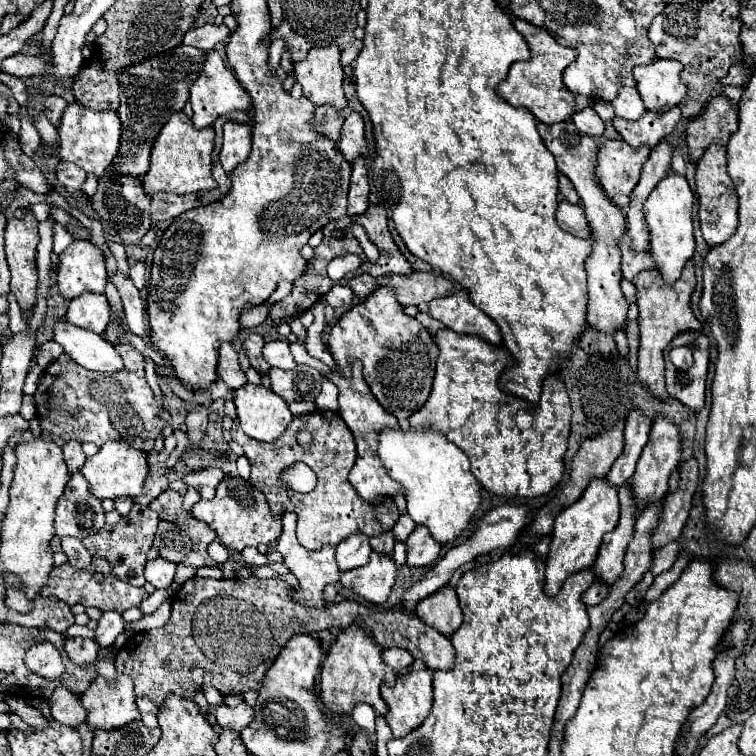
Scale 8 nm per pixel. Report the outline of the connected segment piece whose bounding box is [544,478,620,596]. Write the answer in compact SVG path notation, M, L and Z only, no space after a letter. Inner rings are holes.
M594 478L590 482L590 486L586 488L586 492L582 494L582 498L556 516L550 552L548 552L548 558L546 558L544 592L548 596L556 596L568 576L572 576L580 570L586 570L594 564L602 536L616 528L618 514L620 514L618 490L614 486L610 486L604 478Z

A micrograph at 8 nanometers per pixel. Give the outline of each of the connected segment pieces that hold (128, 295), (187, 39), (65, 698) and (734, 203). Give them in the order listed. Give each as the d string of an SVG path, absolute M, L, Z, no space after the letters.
M116 270L114 274L110 274L110 280L118 288L118 294L122 298L124 312L126 312L126 322L128 322L130 330L136 336L148 336L148 314L146 314L144 302L140 298L140 292L136 290L130 276Z
M204 24L204 26L188 30L184 36L184 44L210 52L210 50L214 50L216 42L224 42L228 36L230 36L230 30L226 28L226 24L220 24L220 26Z
M60 686L58 690L54 690L52 698L50 698L50 716L52 720L64 724L64 726L80 726L86 718L86 710L80 704L80 698L76 698L74 692L70 692L68 688Z
M720 144L708 146L704 156L696 166L696 192L698 192L698 220L702 228L702 236L708 246L716 246L730 238L730 234L738 226L738 196L734 192L734 184L726 172L726 148Z

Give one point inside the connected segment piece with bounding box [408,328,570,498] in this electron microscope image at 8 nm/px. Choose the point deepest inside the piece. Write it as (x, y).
(466, 405)

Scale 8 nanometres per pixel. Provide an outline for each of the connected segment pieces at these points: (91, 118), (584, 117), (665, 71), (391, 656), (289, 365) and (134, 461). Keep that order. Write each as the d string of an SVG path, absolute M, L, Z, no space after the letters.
M74 102L64 110L58 134L60 134L60 150L58 150L60 160L74 162L76 166L84 168L88 174L102 176L118 154L120 118L116 112L94 112Z
M584 108L582 112L576 112L572 116L572 122L576 128L588 136L602 136L604 134L604 122L592 108Z
M660 60L648 66L636 66L634 78L646 110L666 112L686 96L686 86L680 80L682 66L676 60Z
M388 648L388 650L382 652L382 658L394 670L404 670L404 668L408 668L414 662L410 658L410 654L406 650L402 650L402 648Z
M268 342L262 350L262 356L264 360L274 366L274 368L284 368L284 370L292 370L296 366L296 360L290 352L290 346L288 342Z
M106 442L98 454L90 456L86 460L86 464L80 470L84 474L84 478L90 484L90 494L94 494L98 500L116 500L120 496L130 496L136 498L142 492L142 484L144 478L148 474L148 462L146 462L146 454L142 450L134 450L130 444L126 442Z

